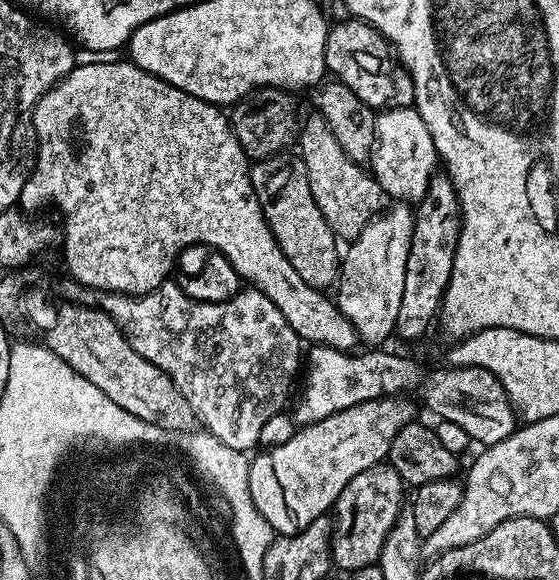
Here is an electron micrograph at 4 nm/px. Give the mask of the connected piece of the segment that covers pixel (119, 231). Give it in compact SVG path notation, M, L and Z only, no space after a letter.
M118 59L113 62L91 62L89 64L74 64L64 79L57 82L48 93L43 94L39 103L31 114L33 120L33 133L37 136L37 162L33 165L33 174L21 186L19 205L22 210L37 209L48 201L54 201L61 208L65 216L65 265L69 268L72 279L78 285L89 286L95 290L109 290L112 293L126 293L131 297L142 297L146 293L153 292L159 286L170 280L169 272L177 261L177 256L188 245L210 245L210 250L223 254L235 267L235 271L241 276L242 282L248 283L252 288L262 292L263 295L275 303L275 307L283 313L291 330L301 338L302 342L316 345L330 345L332 349L353 351L358 348L359 338L355 327L341 314L341 309L332 296L326 295L322 290L311 287L299 279L295 267L283 255L275 235L269 230L263 211L259 207L259 199L255 195L255 187L251 183L251 158L239 147L239 139L235 139L233 126L229 124L229 118L218 106L195 95L188 94L173 87L171 83L141 70L129 59Z

